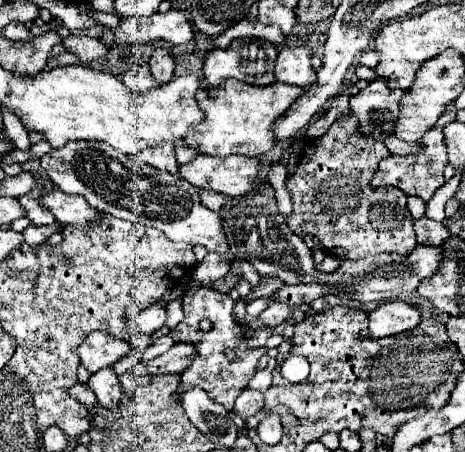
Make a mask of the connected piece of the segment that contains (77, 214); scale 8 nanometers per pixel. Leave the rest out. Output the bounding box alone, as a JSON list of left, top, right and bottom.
[39,190,101,226]

